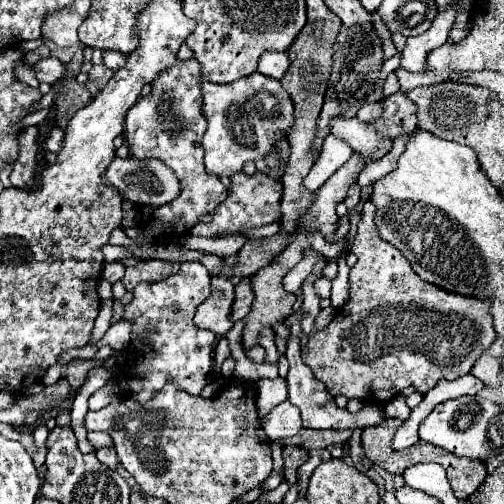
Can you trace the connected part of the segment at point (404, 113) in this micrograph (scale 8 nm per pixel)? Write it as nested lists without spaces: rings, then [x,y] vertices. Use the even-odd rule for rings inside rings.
[[[396,92],[382,102],[382,116],[372,118],[368,124],[374,126],[376,134],[380,138],[398,138],[402,134],[412,132],[412,128],[418,128],[416,124],[416,104],[408,100],[404,92]]]

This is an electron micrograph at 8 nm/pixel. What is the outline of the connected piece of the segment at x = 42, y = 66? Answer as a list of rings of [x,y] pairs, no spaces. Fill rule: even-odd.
[[[54,56],[38,60],[34,70],[36,70],[36,78],[40,82],[46,82],[46,84],[52,84],[52,82],[56,82],[56,80],[60,80],[64,76],[64,64]]]

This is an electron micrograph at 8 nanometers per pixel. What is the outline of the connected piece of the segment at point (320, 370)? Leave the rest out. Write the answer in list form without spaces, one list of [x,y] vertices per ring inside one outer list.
[[[364,202],[362,220],[358,222],[358,232],[352,242],[352,252],[358,260],[350,268],[350,274],[360,274],[360,294],[350,298],[334,314],[330,324],[308,340],[308,354],[304,362],[312,368],[314,376],[326,384],[332,396],[342,394],[346,398],[366,398],[366,402],[374,400],[376,404],[384,404],[410,384],[414,384],[420,394],[426,394],[426,390],[442,378],[456,380],[468,374],[482,352],[496,340],[496,332],[490,316],[490,300],[458,296],[456,292],[448,292],[420,280],[402,252],[380,240],[374,226],[374,210],[374,204]]]

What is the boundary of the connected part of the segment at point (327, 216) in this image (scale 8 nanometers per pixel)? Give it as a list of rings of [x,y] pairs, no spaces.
[[[354,152],[352,158],[342,164],[326,182],[324,186],[320,186],[316,190],[316,202],[314,202],[314,208],[312,208],[312,216],[308,216],[308,220],[312,222],[314,216],[316,216],[316,222],[320,224],[320,230],[322,230],[322,236],[332,242],[338,228],[336,228],[336,222],[338,222],[338,216],[336,216],[336,204],[342,202],[346,198],[346,192],[348,188],[352,186],[352,182],[358,178],[358,174],[368,166],[372,164],[374,158],[368,158],[360,152]]]

